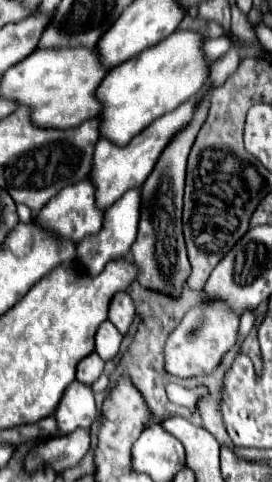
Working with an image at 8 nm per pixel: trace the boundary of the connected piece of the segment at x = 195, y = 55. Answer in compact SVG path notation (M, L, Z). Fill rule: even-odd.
M178 30L136 58L110 68L96 92L98 100L104 104L100 134L108 136L118 146L124 146L156 118L178 108L190 94L196 94L208 80L212 64L202 46L202 34L194 30Z

